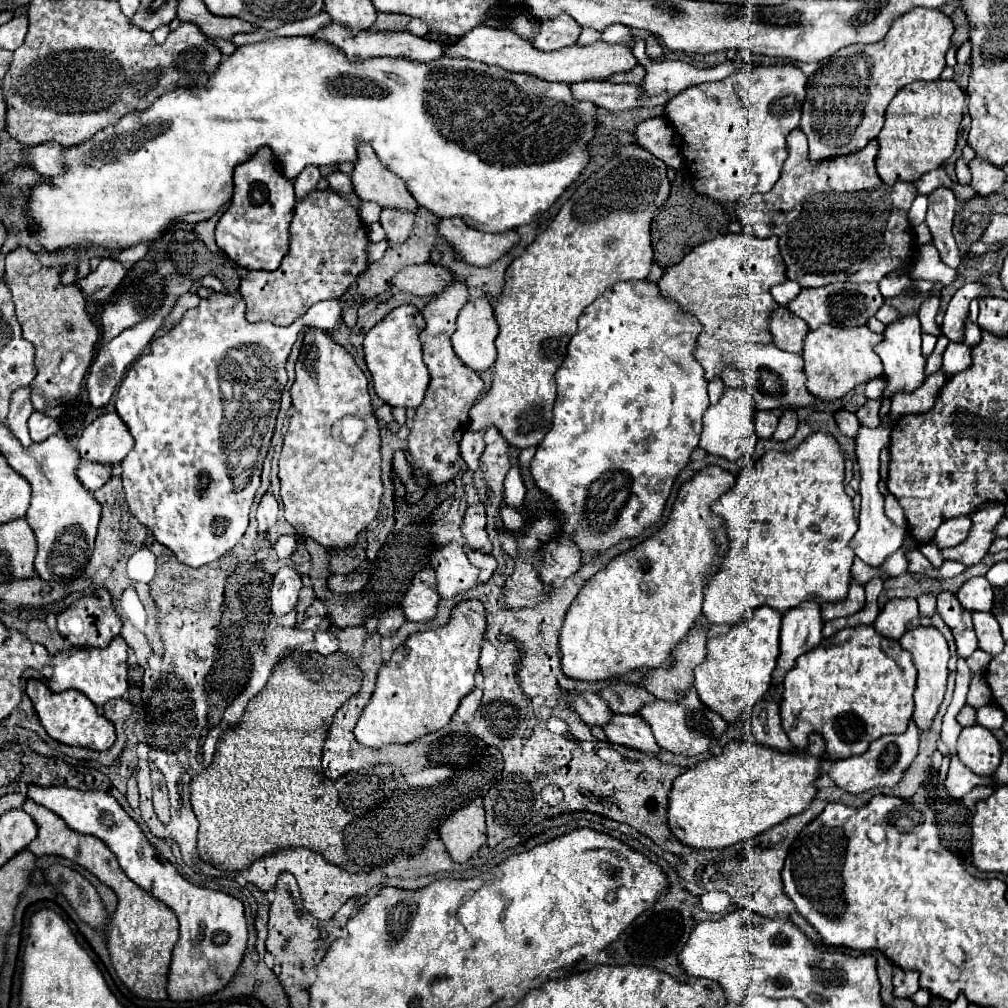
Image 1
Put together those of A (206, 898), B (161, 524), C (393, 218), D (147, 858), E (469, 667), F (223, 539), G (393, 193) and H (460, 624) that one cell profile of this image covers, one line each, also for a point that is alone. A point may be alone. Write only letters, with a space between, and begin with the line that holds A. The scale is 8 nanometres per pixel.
A D
B F
C
E H
G

